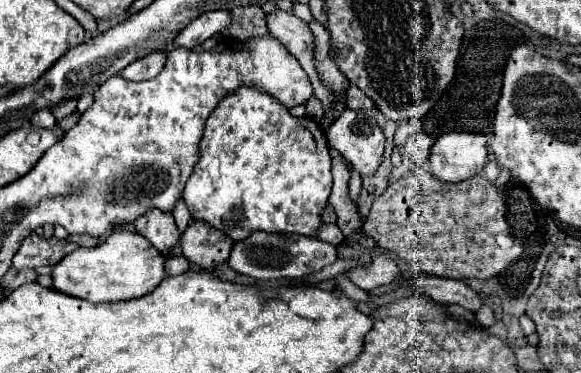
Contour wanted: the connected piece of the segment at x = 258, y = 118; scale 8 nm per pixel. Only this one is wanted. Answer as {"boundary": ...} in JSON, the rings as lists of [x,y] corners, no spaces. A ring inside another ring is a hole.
{"boundary":[[[239,85],[217,103],[217,109],[205,123],[205,133],[199,141],[199,161],[185,185],[183,199],[193,219],[207,221],[233,241],[245,239],[255,229],[315,235],[321,211],[331,195],[331,183],[331,157],[323,129],[307,117],[293,117],[275,97],[261,93],[255,85]]]}

